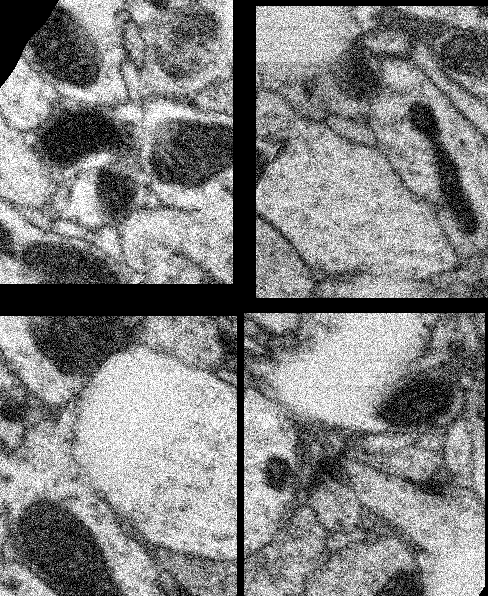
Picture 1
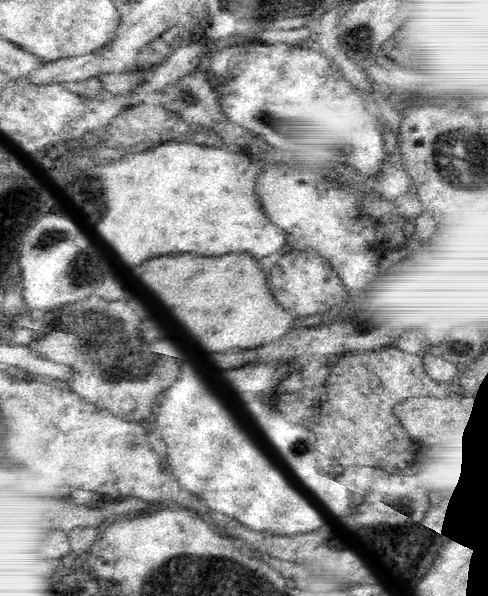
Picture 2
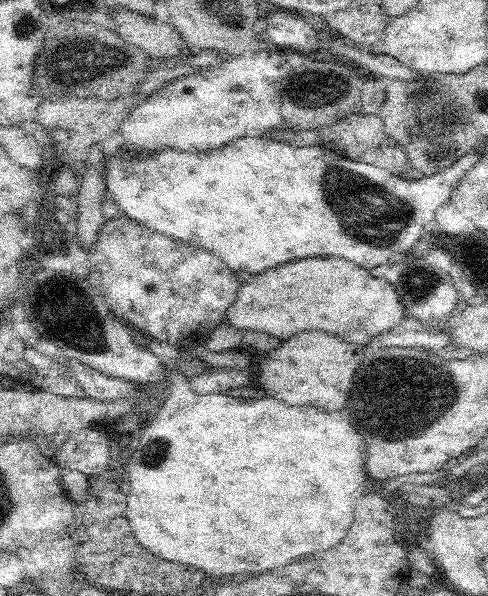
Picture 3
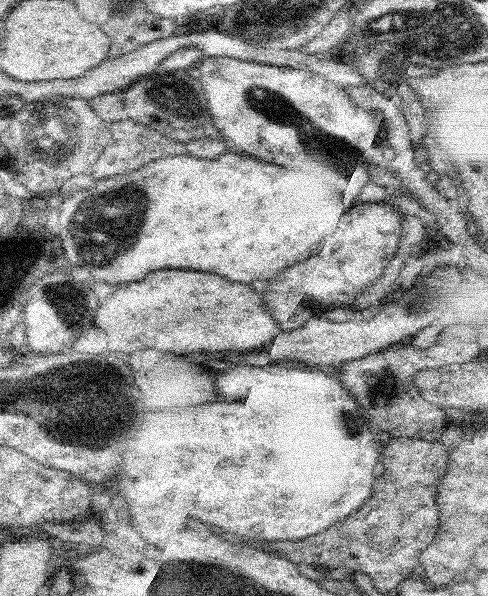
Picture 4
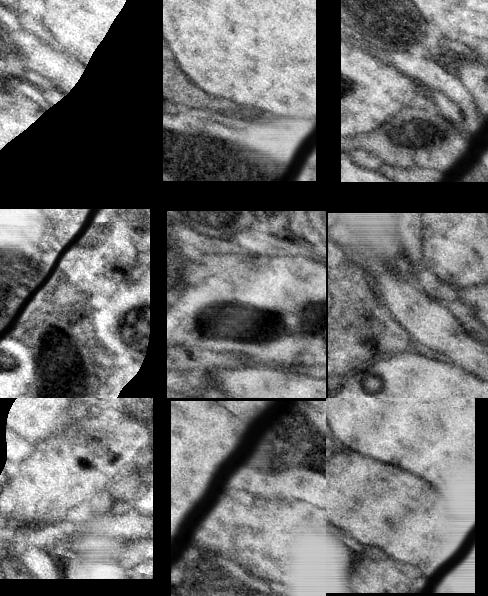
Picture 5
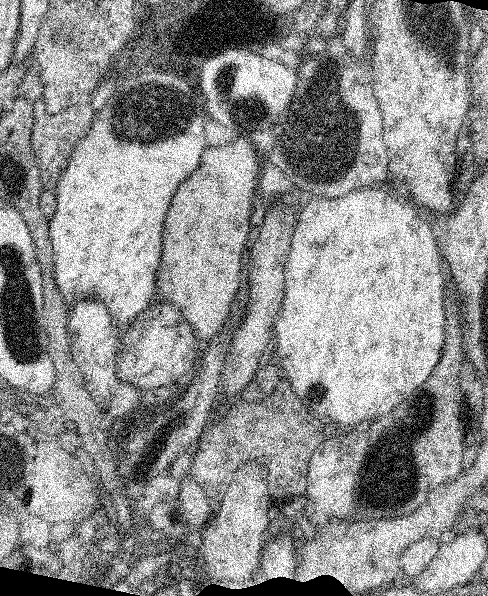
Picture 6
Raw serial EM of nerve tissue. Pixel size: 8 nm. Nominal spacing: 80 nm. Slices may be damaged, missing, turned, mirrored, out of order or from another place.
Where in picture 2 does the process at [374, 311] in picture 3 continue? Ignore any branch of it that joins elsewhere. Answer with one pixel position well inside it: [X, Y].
[219, 303]

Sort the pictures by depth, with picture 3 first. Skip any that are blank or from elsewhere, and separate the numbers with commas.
3, 1, 4, 5, 6, 2

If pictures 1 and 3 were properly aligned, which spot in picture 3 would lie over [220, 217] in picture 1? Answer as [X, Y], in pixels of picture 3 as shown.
[318, 286]

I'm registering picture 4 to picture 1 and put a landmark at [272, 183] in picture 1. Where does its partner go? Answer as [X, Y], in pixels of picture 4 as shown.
[163, 231]

